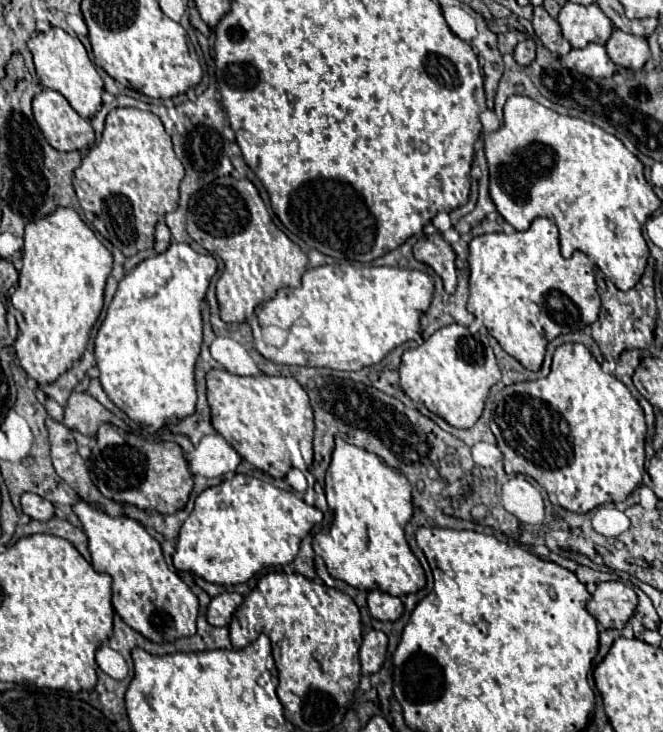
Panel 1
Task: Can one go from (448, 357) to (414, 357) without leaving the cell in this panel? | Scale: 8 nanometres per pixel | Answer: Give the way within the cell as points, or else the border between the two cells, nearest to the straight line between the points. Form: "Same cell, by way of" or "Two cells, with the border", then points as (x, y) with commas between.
Same cell, by way of (443, 374), (414, 362)

